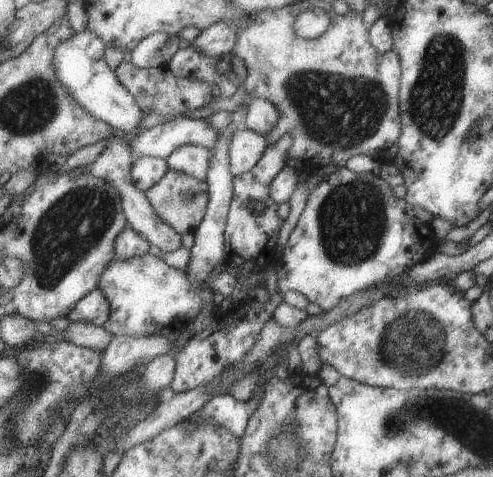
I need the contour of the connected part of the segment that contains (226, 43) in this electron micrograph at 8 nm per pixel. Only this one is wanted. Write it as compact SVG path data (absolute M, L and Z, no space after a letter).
M220 20L202 30L200 36L191 43L191 46L194 46L198 52L206 54L206 56L222 57L232 53L234 46L236 46L236 40L238 40L236 28L230 22Z

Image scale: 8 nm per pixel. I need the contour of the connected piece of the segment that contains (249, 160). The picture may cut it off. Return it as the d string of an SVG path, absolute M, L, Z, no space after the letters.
M240 129L234 132L230 142L230 170L232 175L249 172L262 158L269 142L265 135L251 129Z

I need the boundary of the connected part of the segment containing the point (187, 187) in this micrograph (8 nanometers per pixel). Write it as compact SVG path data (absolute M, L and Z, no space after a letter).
M168 170L159 182L145 191L154 211L181 238L182 247L192 249L195 244L197 229L204 219L209 202L209 187L206 181L200 182L194 176Z

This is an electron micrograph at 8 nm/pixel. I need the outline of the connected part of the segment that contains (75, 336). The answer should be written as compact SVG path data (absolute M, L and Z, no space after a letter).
M71 322L70 328L61 333L61 338L92 350L104 353L112 342L112 334L90 322Z

